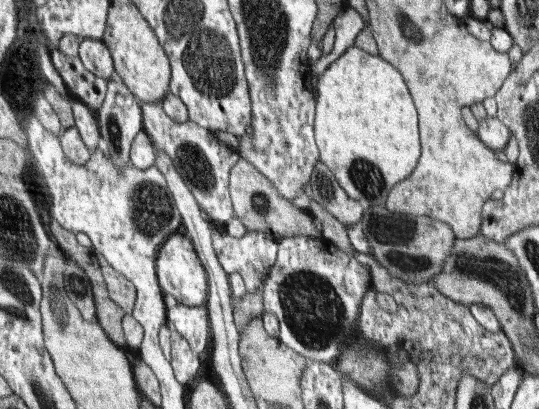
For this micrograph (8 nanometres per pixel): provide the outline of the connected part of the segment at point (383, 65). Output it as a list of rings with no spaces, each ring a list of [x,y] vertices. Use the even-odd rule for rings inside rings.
[[[355,44],[328,65],[316,88],[322,164],[362,207],[386,207],[392,186],[413,172],[420,158],[418,114],[400,72],[379,54],[371,55]],[[378,174],[382,186],[378,186]]]

